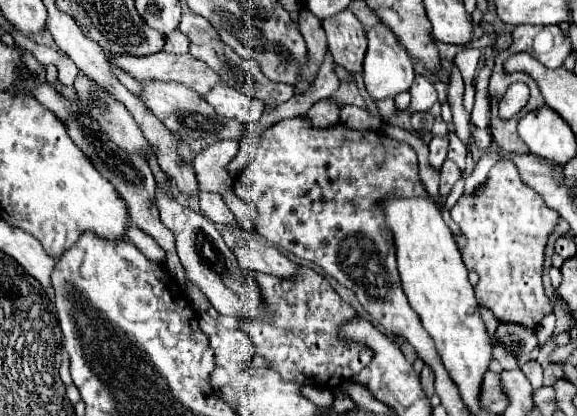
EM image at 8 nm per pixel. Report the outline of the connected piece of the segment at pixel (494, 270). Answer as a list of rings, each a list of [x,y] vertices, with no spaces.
[[[501,159],[489,171],[487,183],[475,189],[469,199],[461,199],[451,209],[451,219],[461,227],[461,231],[467,237],[467,245],[463,249],[463,263],[469,271],[475,271],[479,275],[479,283],[475,285],[475,295],[479,305],[493,311],[493,315],[501,323],[519,323],[535,329],[541,317],[545,313],[551,313],[551,301],[547,299],[541,283],[541,267],[543,267],[543,247],[559,219],[557,211],[549,209],[541,199],[541,195],[521,181],[521,175],[513,161]]]

